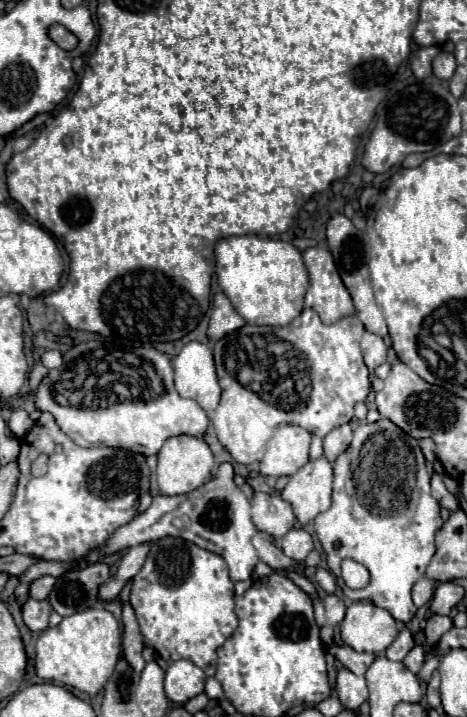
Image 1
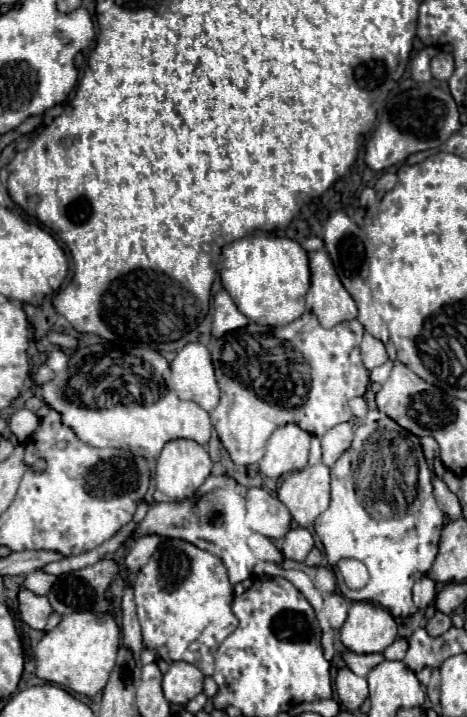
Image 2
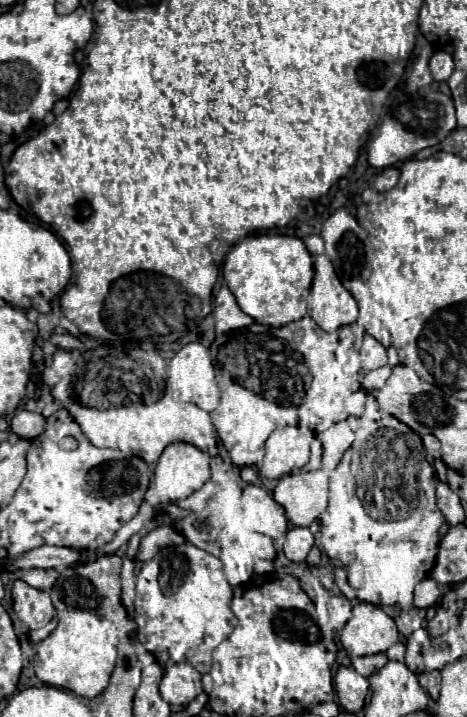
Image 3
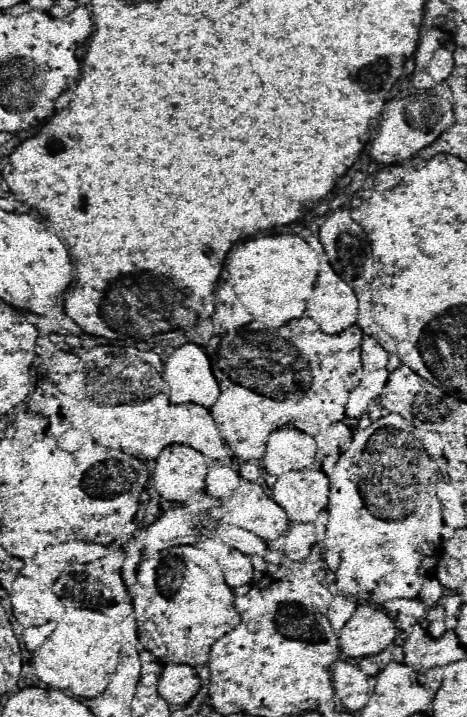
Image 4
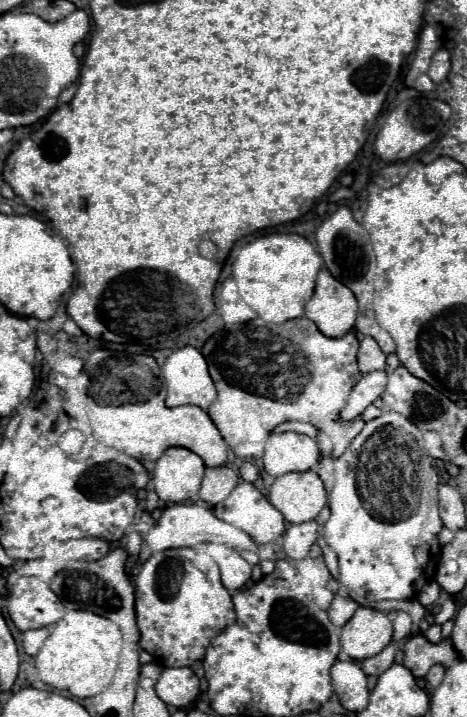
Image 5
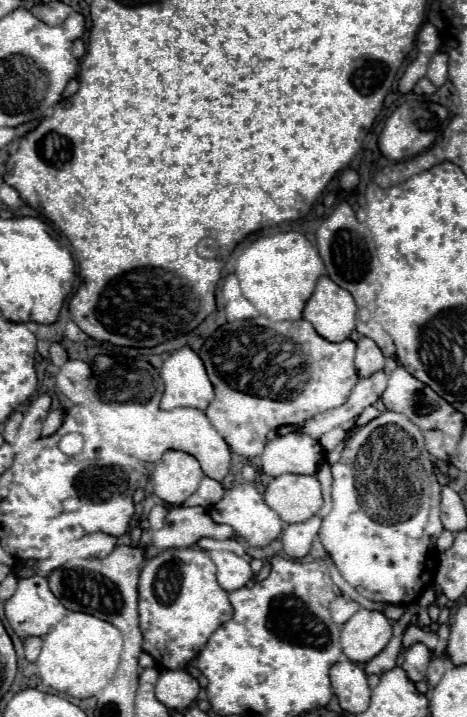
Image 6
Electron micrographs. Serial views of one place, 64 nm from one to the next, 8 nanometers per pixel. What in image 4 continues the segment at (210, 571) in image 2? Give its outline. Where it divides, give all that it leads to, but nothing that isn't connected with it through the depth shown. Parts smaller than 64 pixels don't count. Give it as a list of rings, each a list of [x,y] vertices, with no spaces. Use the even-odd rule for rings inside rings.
[[[176,546],[144,558],[138,568],[138,582],[132,586],[132,606],[134,606],[138,644],[146,652],[150,652],[160,666],[166,664],[204,666],[208,662],[210,646],[224,632],[228,632],[238,624],[232,590],[224,584],[218,562],[196,546]]]

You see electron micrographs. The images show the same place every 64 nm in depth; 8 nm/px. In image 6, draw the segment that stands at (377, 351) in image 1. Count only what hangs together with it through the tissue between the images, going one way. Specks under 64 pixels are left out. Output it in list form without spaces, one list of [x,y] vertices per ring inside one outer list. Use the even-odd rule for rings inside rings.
[[[360,338],[356,344],[356,374],[358,378],[368,378],[384,368],[384,354],[370,338]]]

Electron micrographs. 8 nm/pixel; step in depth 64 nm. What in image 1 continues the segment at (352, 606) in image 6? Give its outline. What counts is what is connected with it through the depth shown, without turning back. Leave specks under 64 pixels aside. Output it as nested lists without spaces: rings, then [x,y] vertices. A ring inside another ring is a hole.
[[[328,594],[324,596],[324,608],[326,608],[326,618],[328,624],[338,626],[344,620],[344,612],[346,612],[346,604],[336,596],[336,594]]]

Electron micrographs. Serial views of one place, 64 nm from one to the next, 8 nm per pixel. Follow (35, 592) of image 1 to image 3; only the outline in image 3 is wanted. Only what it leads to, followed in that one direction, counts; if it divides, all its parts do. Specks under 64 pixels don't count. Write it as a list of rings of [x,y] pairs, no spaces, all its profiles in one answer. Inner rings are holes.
[[[34,568],[34,570],[26,570],[22,580],[28,586],[36,586],[38,590],[48,590],[58,576],[60,576],[58,570],[38,570],[38,568]]]

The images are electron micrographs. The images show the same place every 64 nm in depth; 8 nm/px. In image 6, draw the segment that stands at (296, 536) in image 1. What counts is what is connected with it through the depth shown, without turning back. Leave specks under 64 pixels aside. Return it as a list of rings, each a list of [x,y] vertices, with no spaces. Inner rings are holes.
[[[312,516],[300,524],[288,524],[282,532],[282,546],[290,558],[304,558],[310,552],[310,546],[320,530],[320,516]]]

